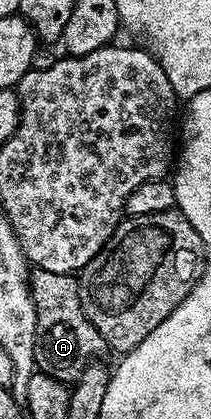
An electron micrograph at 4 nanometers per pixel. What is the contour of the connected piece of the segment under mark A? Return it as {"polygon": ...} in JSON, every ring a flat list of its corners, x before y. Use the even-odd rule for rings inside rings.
{"polygon":[[33,268,28,283,36,308,37,370,65,383,75,383,82,371,97,360,106,346,102,335,82,311,80,282,73,274]]}

